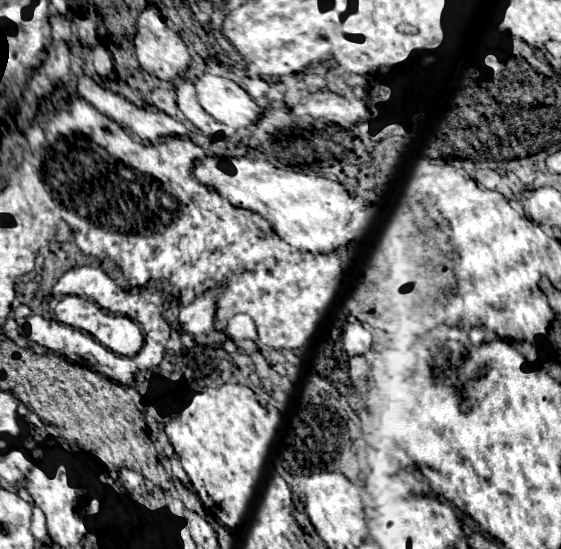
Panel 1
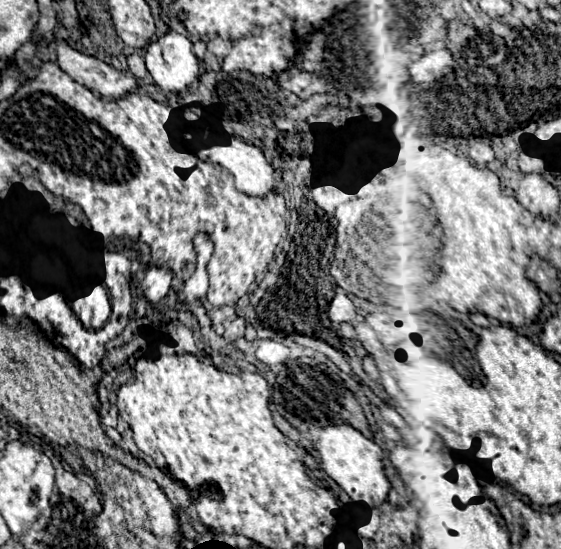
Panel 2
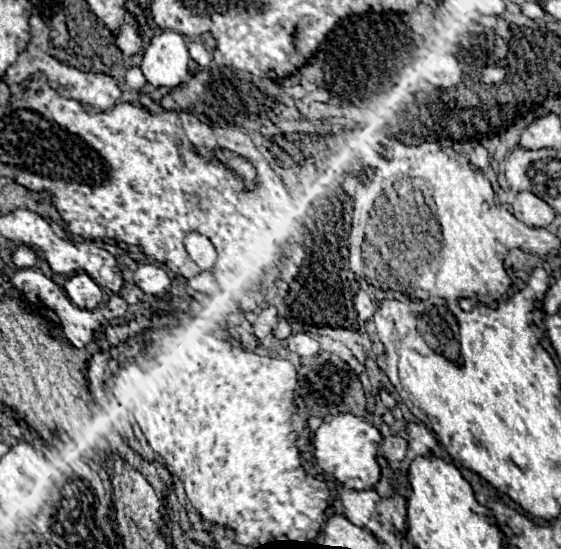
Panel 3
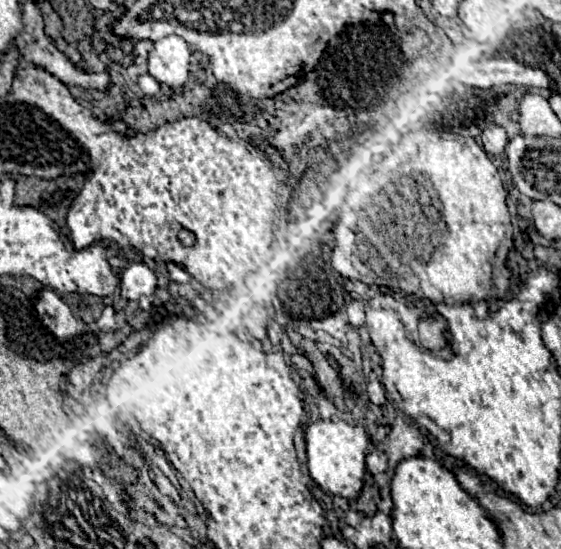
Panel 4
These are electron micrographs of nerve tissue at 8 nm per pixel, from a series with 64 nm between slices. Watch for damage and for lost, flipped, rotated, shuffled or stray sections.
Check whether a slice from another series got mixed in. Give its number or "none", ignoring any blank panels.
none

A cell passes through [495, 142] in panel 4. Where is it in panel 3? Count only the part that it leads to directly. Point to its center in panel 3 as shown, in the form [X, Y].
[479, 157]

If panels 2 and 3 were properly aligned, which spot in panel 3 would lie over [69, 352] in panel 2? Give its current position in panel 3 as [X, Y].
[59, 326]

